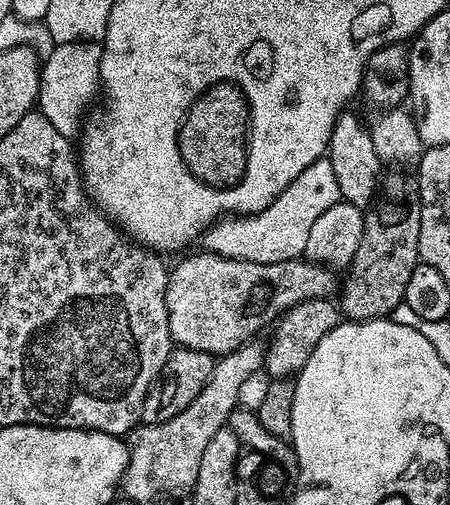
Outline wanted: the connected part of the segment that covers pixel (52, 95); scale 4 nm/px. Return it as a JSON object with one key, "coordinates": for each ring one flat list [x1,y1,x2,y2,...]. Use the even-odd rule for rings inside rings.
{"coordinates":[[61,42,53,45,43,59,40,68,40,113,62,132,69,140,81,133,84,118,84,106,95,100,101,89,100,65,102,64,102,45,100,42]]}

